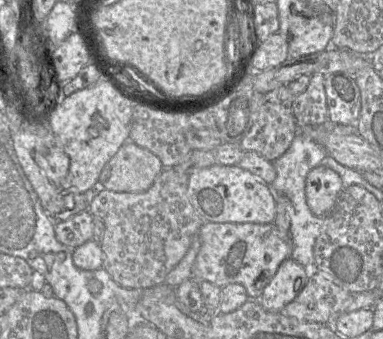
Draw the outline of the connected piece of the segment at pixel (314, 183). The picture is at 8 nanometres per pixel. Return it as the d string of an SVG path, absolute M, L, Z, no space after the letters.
M326 166L313 168L306 177L306 203L313 215L324 217L327 215L343 191L341 177Z

